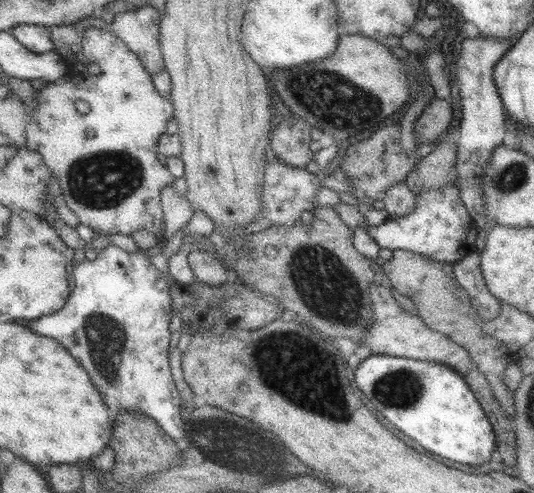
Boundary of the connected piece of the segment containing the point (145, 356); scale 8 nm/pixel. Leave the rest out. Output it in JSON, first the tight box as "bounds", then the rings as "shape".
{"bounds":[26,243,188,450],"shape":[[[112,243],[97,251],[94,260],[82,260],[70,269],[70,273],[75,287],[68,294],[65,305],[51,315],[29,320],[26,326],[43,337],[59,342],[67,353],[71,353],[71,357],[75,357],[75,361],[91,377],[91,383],[103,398],[112,419],[121,412],[143,414],[155,421],[180,450],[185,449],[188,444],[185,423],[179,416],[183,402],[173,384],[167,359],[172,315],[167,278],[151,264],[142,250],[130,253]]]}

